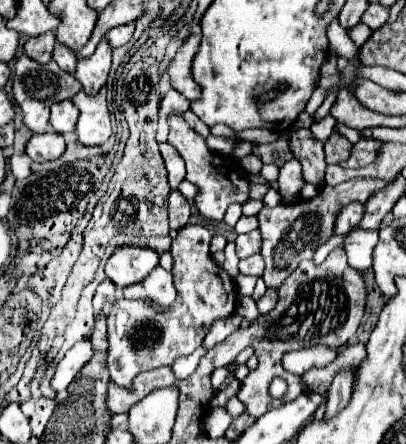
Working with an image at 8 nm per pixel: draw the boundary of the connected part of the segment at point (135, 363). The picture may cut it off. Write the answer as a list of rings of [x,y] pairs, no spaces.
[[[185,226],[179,230],[177,238],[173,240],[171,246],[171,256],[175,260],[173,264],[173,284],[177,288],[177,300],[169,306],[169,308],[161,308],[153,302],[143,302],[143,300],[117,300],[109,312],[107,312],[107,338],[109,338],[109,354],[107,354],[107,364],[109,364],[109,372],[111,372],[111,382],[123,388],[129,388],[133,378],[147,370],[147,368],[159,368],[159,366],[171,366],[175,358],[179,356],[187,356],[193,354],[209,326],[213,320],[217,318],[225,318],[229,314],[233,314],[235,310],[235,302],[237,302],[237,290],[233,284],[233,278],[213,262],[211,258],[211,232],[203,226]]]

